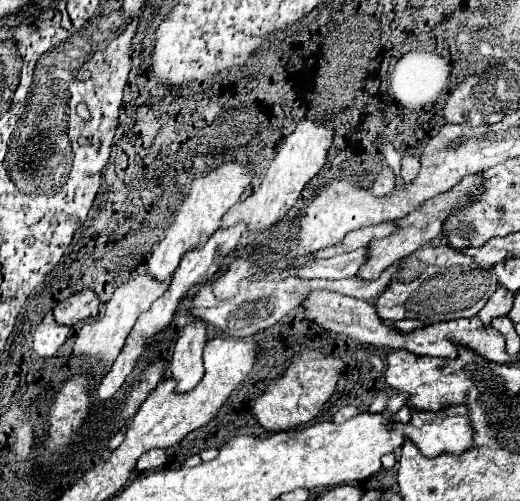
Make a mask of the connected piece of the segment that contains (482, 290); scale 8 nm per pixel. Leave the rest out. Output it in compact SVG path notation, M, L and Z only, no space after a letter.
M428 244L426 248L418 248L418 252L400 260L398 272L384 294L378 296L374 306L378 308L382 320L418 318L432 324L440 320L472 318L494 294L496 286L492 268L478 268L470 256L464 256L450 246Z

